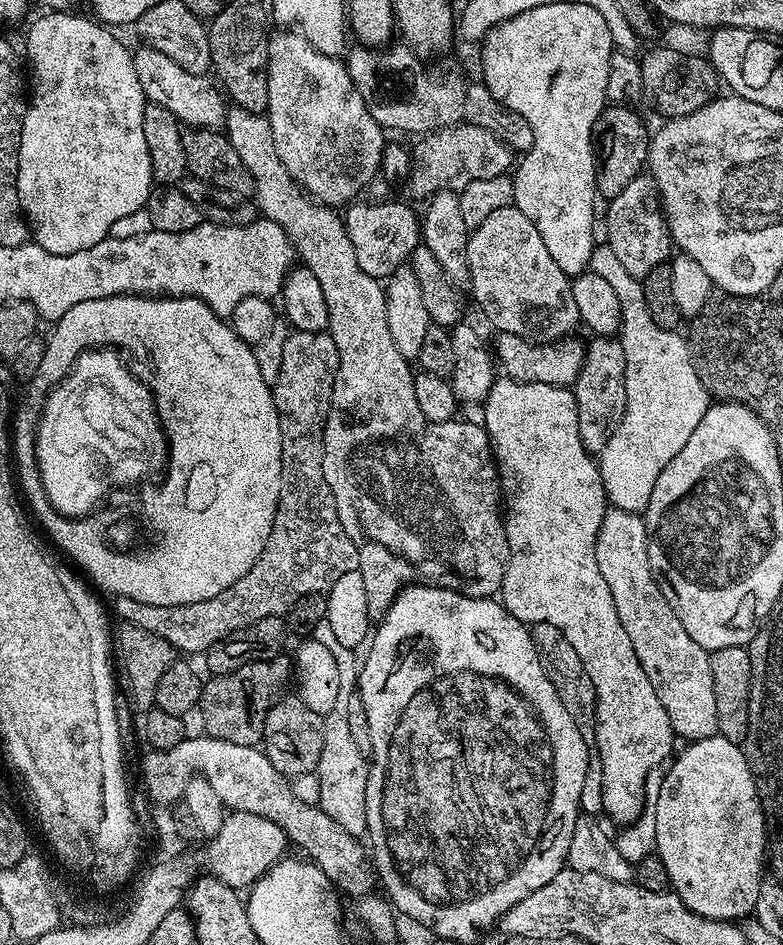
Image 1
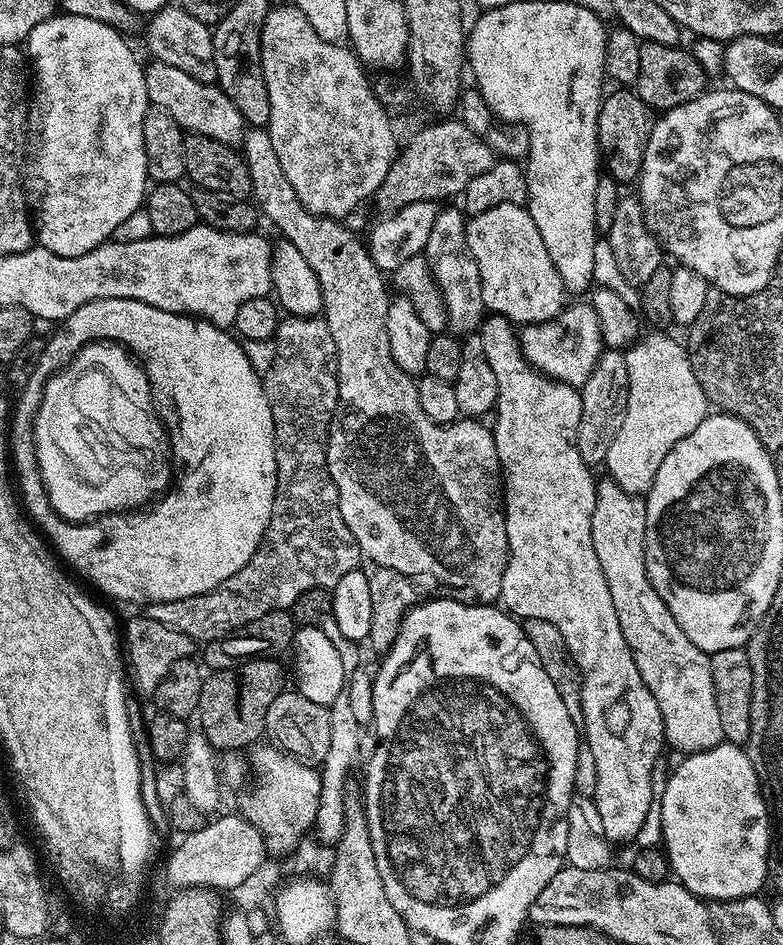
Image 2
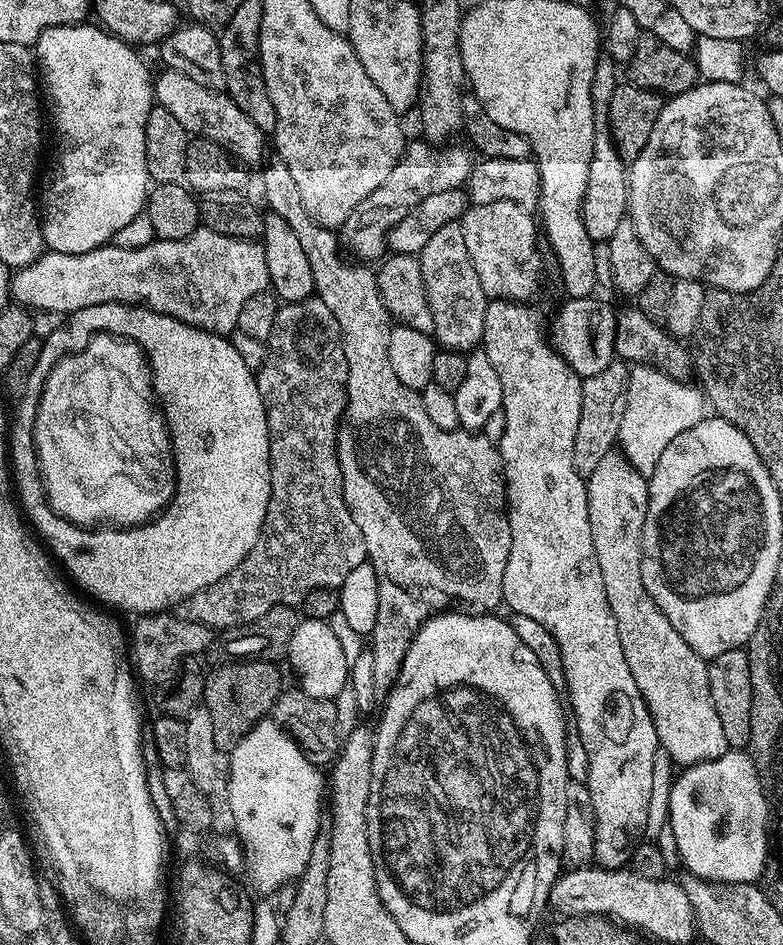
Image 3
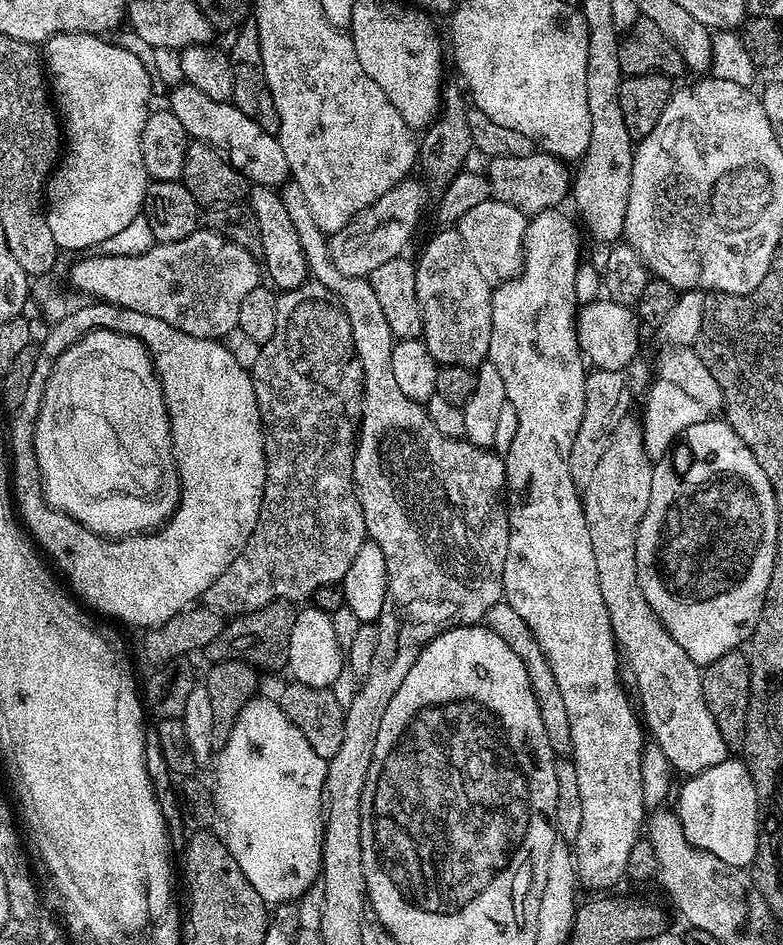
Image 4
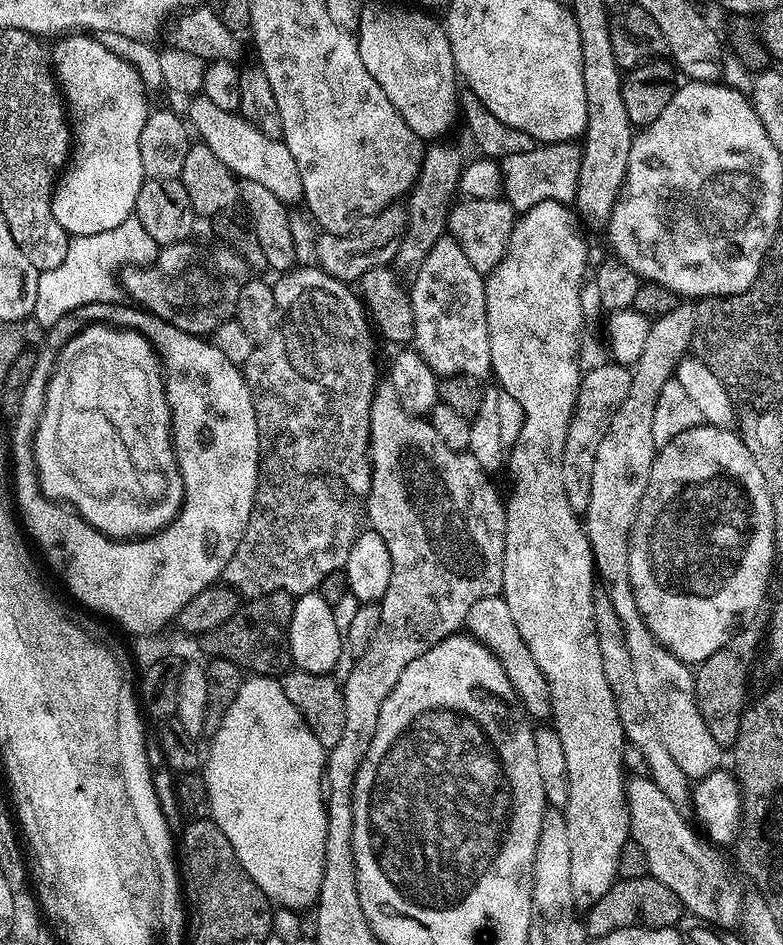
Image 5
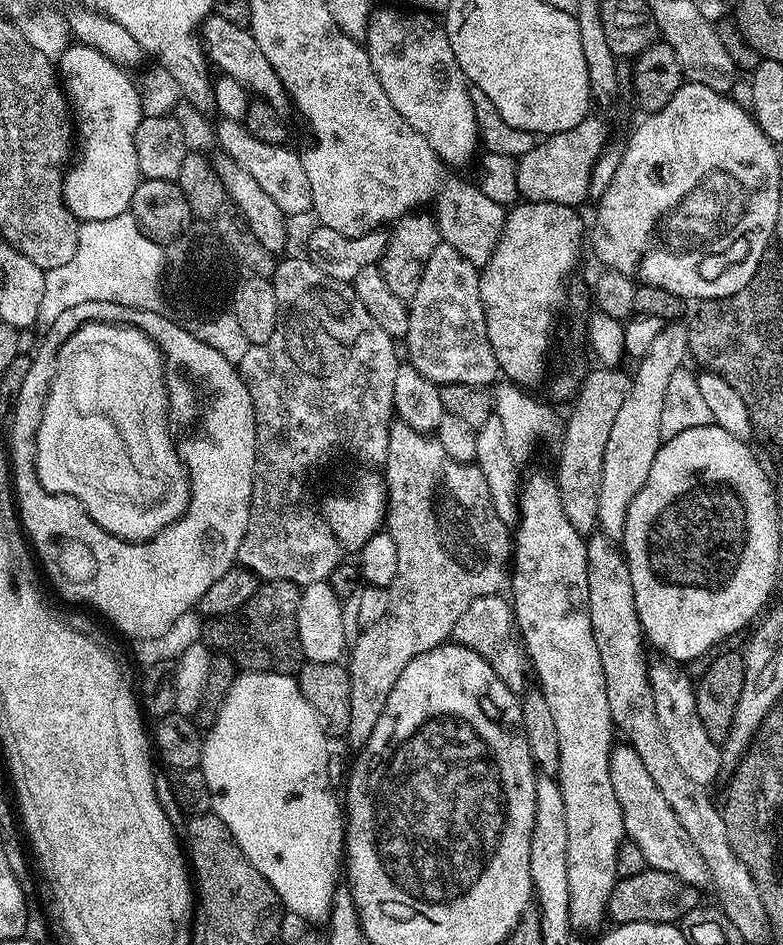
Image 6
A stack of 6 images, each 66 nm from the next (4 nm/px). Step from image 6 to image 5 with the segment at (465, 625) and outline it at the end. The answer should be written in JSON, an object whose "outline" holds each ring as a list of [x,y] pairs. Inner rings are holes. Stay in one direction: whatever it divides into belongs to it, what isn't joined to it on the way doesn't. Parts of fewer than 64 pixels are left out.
{"outline":[[[501,595],[491,596],[476,602],[468,619],[468,628],[479,643],[487,645],[489,651],[501,659],[505,675],[516,683],[517,697],[521,705],[524,704],[527,712],[538,720],[546,717],[549,719],[552,714],[552,699],[548,680],[545,679],[544,672],[538,666],[533,652],[522,638],[513,618],[513,612],[504,598]]]}

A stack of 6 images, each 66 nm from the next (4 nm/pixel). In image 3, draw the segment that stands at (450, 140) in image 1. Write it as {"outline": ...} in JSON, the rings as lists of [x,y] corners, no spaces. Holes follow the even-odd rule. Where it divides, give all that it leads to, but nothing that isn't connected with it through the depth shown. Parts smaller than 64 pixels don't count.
{"outline":[[[417,138],[413,144],[411,141],[405,147],[404,155],[390,172],[386,182],[382,182],[382,186],[378,186],[378,190],[374,190],[374,194],[370,194],[366,202],[359,204],[354,214],[350,214],[350,218],[346,218],[346,222],[338,229],[341,245],[349,253],[352,251],[351,255],[357,261],[379,261],[389,251],[388,236],[394,230],[394,226],[398,226],[398,222],[402,222],[414,210],[414,206],[422,202],[422,198],[430,198],[430,194],[442,194],[442,190],[454,190],[467,185],[474,167],[473,153],[467,147],[464,149],[456,143],[460,142],[448,142],[443,146],[437,146],[423,138]]]}

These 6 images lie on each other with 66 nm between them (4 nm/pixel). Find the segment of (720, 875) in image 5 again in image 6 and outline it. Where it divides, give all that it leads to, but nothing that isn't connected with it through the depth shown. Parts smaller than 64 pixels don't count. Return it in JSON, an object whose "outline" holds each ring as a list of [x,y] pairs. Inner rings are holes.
{"outline":[[[621,742],[613,747],[608,780],[614,782],[614,794],[618,794],[617,803],[622,806],[627,839],[638,842],[648,867],[674,874],[693,888],[703,889],[703,884],[707,885],[710,880],[706,862],[698,852],[698,846],[690,842],[690,834],[682,830],[682,822],[678,822],[678,814],[670,810],[670,802],[662,798],[662,790],[654,786],[654,778],[650,778],[646,766],[642,766],[642,758],[638,758],[631,744]]]}

